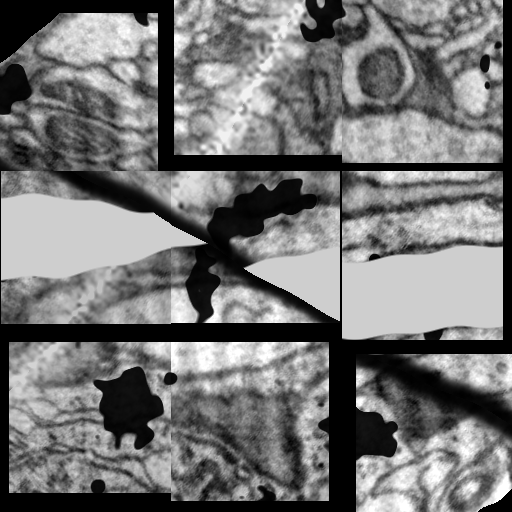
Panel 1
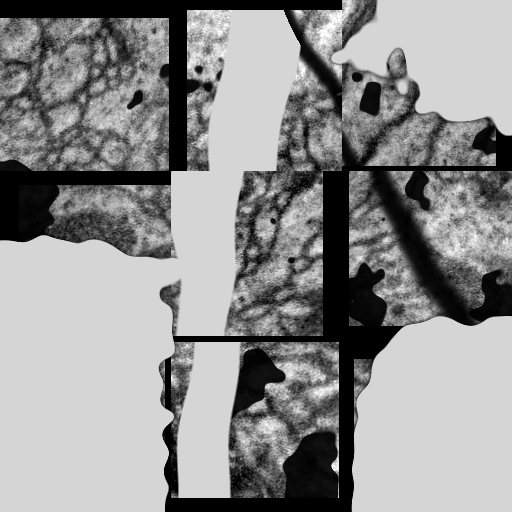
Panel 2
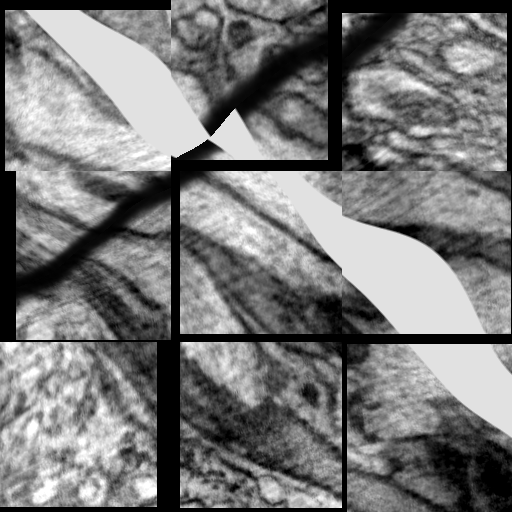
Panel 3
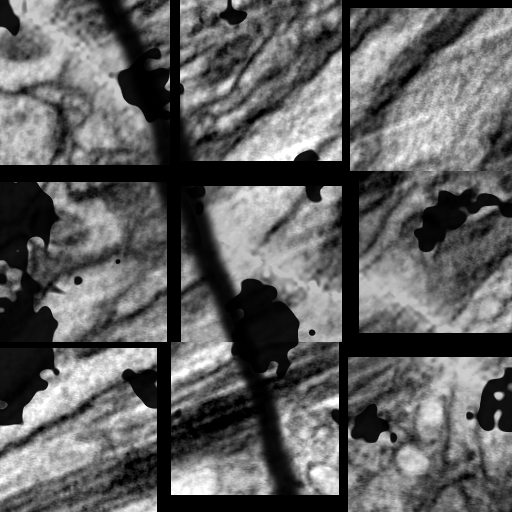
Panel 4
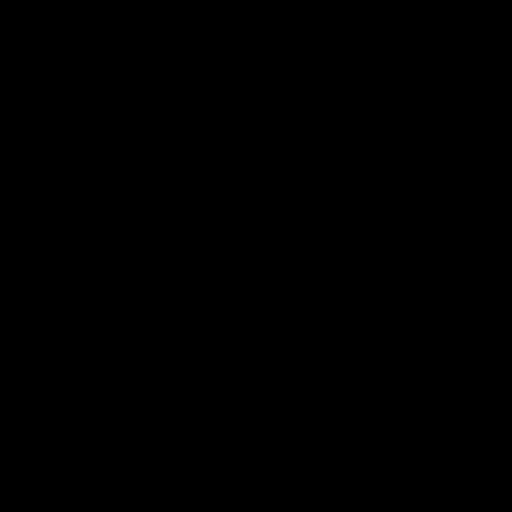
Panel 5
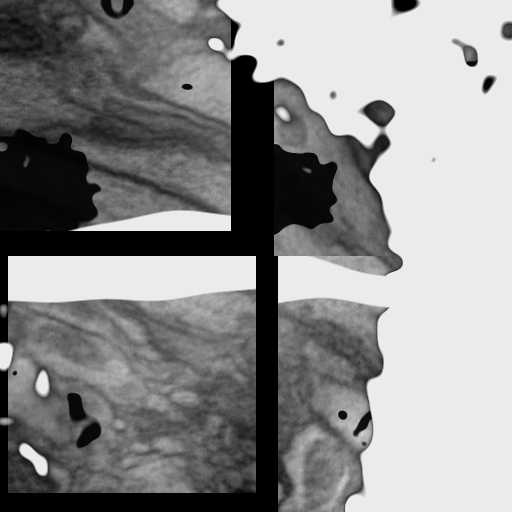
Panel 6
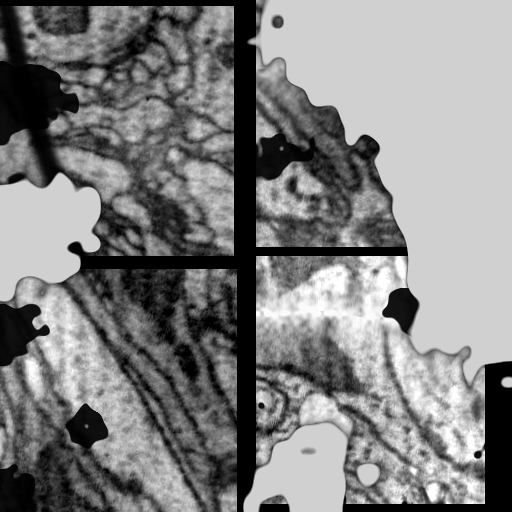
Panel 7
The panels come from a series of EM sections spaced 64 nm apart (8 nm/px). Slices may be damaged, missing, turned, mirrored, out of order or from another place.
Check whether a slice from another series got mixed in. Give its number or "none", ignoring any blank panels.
2

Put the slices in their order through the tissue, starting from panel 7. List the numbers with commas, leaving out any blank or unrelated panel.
7, 1, 6, 4, 3

